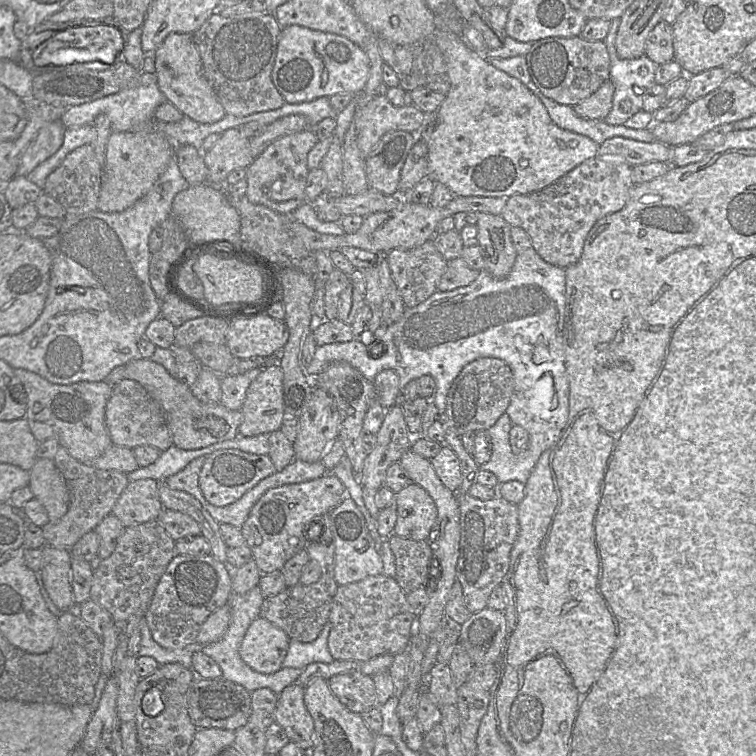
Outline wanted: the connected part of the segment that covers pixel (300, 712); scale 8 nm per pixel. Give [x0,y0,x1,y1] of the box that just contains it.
[275,683,314,751]

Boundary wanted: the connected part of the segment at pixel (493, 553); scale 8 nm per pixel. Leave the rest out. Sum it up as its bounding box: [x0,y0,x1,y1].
[456,494,518,613]

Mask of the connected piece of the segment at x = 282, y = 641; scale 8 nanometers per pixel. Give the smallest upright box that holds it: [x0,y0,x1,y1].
[239,617,289,674]

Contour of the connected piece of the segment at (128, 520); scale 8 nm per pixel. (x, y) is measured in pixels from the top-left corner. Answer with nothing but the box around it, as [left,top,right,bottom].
[112,479,164,528]

